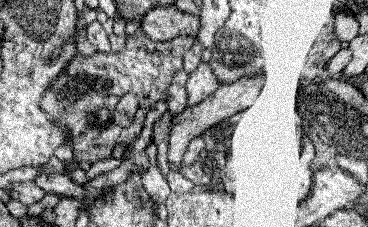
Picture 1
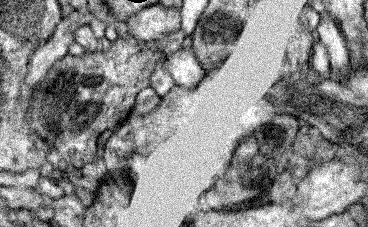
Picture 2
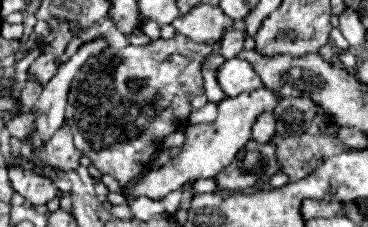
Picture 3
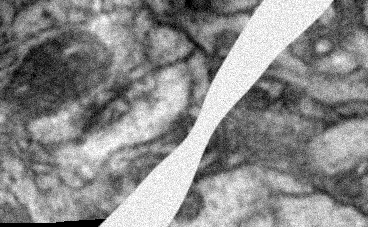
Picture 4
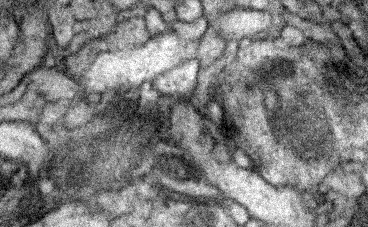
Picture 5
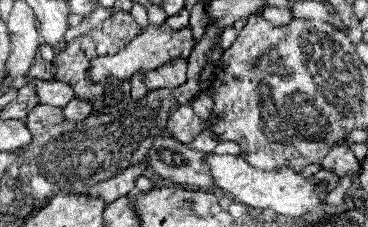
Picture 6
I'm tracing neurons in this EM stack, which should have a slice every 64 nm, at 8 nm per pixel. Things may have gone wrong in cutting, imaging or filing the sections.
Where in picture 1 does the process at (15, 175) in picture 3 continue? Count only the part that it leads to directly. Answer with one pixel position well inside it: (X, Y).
(26, 193)

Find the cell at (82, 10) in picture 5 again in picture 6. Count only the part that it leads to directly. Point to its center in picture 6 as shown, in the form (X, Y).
(80, 6)

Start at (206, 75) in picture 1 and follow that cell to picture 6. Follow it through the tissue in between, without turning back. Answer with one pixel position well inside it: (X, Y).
(173, 75)

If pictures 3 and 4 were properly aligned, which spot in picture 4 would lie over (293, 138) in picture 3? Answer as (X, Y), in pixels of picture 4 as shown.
(256, 114)

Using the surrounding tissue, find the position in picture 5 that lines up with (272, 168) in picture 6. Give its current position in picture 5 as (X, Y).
(284, 185)

